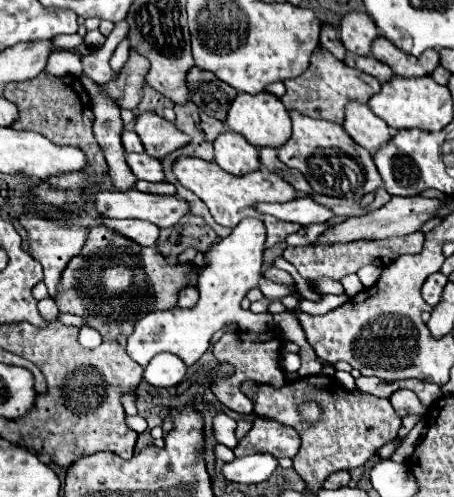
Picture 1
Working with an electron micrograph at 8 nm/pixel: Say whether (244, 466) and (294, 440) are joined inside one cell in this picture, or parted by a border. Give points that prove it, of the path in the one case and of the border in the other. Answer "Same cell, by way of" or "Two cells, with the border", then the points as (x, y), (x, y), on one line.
Two cells, with the border (236, 458), (243, 457), (246, 455), (253, 455), (254, 453), (259, 452), (268, 452), (272, 453), (274, 457), (277, 457), (279, 459)

